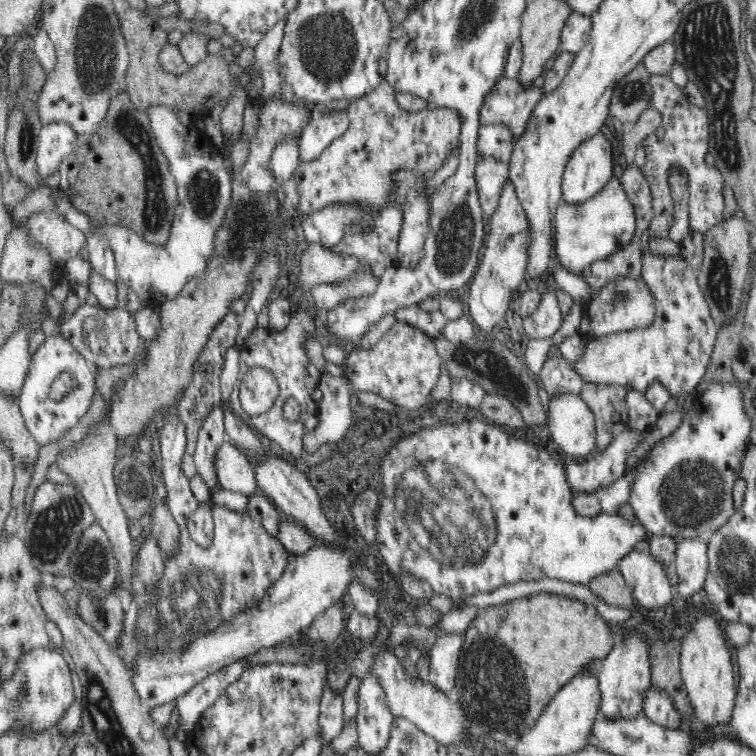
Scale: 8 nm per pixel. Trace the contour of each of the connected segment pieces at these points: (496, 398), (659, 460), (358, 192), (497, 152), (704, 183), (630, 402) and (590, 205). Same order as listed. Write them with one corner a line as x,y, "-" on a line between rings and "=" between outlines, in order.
487,394
480,404
483,420
500,427
525,429
525,422
520,410
512,404
510,399
496,394
=
708,383
703,392
698,394
694,399
690,399
685,412
683,413
682,422
679,427
667,437
656,442
652,446
650,452
644,456
639,462
637,478
635,479
629,506
634,510
637,522
640,522
648,533
663,535
668,537
676,537
683,539
701,539
710,536
710,534
718,531
726,522
734,515
735,505
733,500
733,484
739,478
740,462
744,458
747,446
750,444
750,430
752,430
753,420
746,414
744,399
742,399
742,390
740,387
732,383
=
386,81
370,94
350,100
347,116
349,126
343,134
316,160
299,160
292,176
298,179
298,208
304,213
324,210
332,204
363,204
367,213
348,230
348,233
356,234
356,230
382,210
380,206
392,190
396,170
405,168
430,176
459,149
460,117
458,111
448,107
430,106
416,113
401,109
395,99
395,90
=
486,123
479,126
478,157
492,157
500,162
508,163
512,152
512,131
504,123
=
650,76
650,85
652,85
651,104
665,118
665,121
659,126
657,133
644,138
639,149
638,161
642,165
641,171
645,174
648,181
652,204
654,209
651,218
648,234
650,237
667,238
668,230
672,226
674,220
674,203
670,194
669,180
672,167
680,167
688,182
689,197
689,223
692,231
700,231
705,233
709,228
724,220
724,197
722,195
722,187
725,184
724,177
716,166
708,166
704,161
706,154
709,152
709,118
706,109
690,103
688,96
684,93
684,89
678,84
672,82
670,76
=
626,388
628,427
634,431
650,431
656,424
659,411
645,397
645,393
=
615,177
592,198
581,203
561,203
556,210
553,234
555,234
555,253
561,267
579,276
583,268
597,260
620,251
635,235
636,217
632,203
628,200

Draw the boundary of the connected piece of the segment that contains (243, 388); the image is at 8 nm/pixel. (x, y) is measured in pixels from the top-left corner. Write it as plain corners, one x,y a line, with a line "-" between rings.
252,367
241,375
237,391
242,408
249,415
259,415
270,410
280,387
270,370

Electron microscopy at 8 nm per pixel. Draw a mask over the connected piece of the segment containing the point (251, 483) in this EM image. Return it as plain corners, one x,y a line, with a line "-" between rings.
226,440
216,450
214,460
214,469
221,489
246,496
260,493
254,476
254,467
234,443

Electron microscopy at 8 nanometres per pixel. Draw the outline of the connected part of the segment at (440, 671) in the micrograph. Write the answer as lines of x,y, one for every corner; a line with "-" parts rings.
446,633
437,638
428,651
430,656
429,681
442,693
454,696
455,676
459,665
462,634

